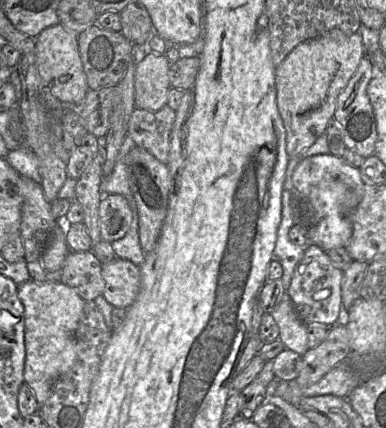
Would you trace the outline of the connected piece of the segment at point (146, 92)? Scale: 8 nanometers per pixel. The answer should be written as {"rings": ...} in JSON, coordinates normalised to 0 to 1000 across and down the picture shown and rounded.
{"rings":[[[381,124],[350,161],[352,252],[409,259],[433,245],[443,206],[435,178],[440,147],[427,129]]]}

